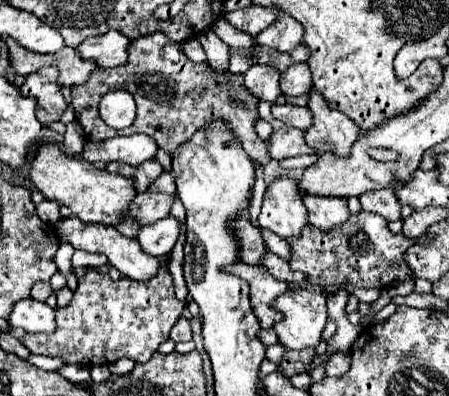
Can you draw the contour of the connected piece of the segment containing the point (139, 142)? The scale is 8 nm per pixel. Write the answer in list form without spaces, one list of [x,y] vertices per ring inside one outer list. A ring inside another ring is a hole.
[[[143,134],[127,136],[127,138],[107,138],[107,140],[87,140],[83,144],[83,158],[87,162],[125,162],[125,164],[141,164],[155,156],[157,144],[153,138],[145,138]]]

